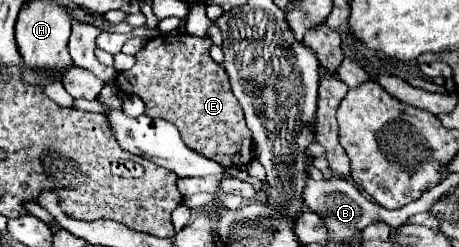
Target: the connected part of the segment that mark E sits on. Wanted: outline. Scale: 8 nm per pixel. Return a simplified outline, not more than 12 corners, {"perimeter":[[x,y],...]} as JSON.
{"perimeter":[[158,35],[118,73],[188,147],[248,165],[250,129],[212,39]]}

